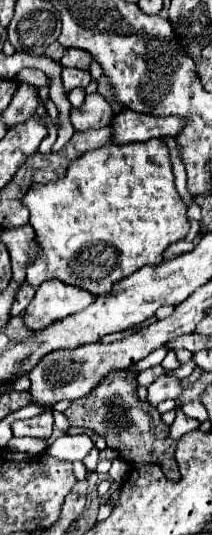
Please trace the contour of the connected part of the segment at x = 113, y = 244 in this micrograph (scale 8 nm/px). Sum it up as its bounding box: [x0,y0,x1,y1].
[24,138,190,296]

